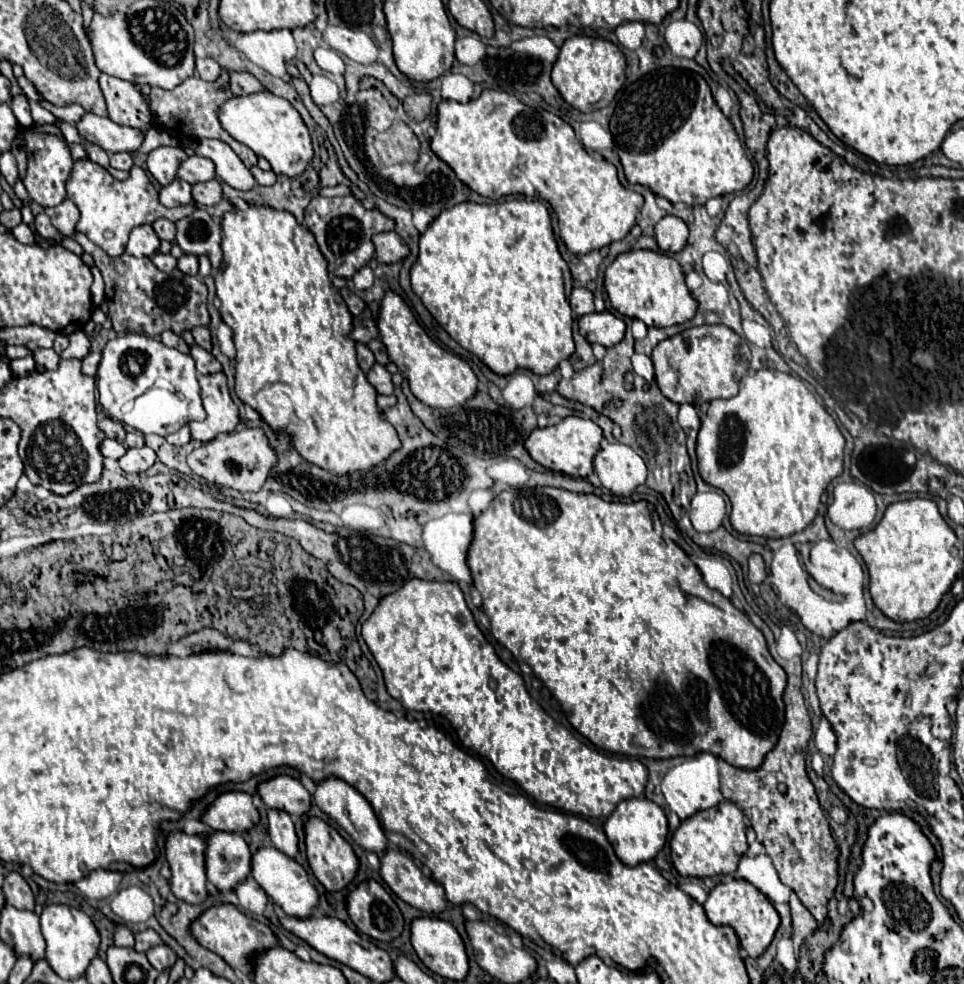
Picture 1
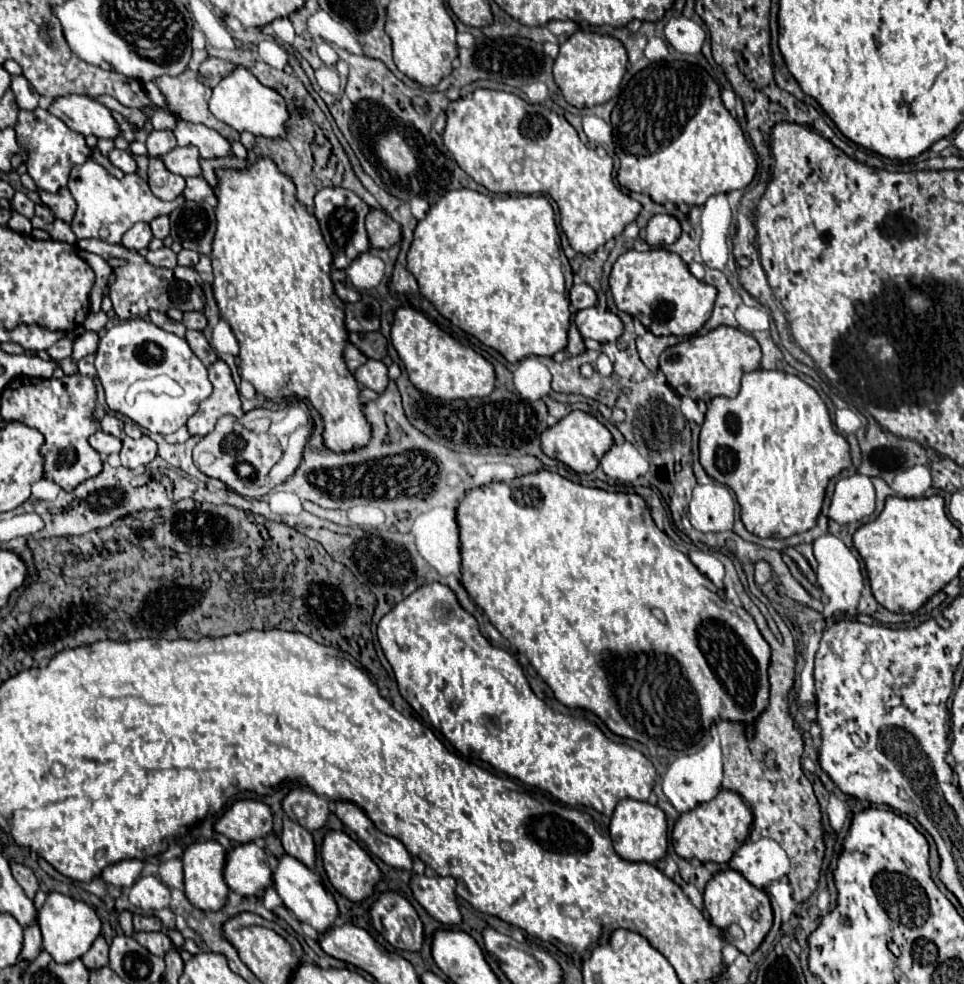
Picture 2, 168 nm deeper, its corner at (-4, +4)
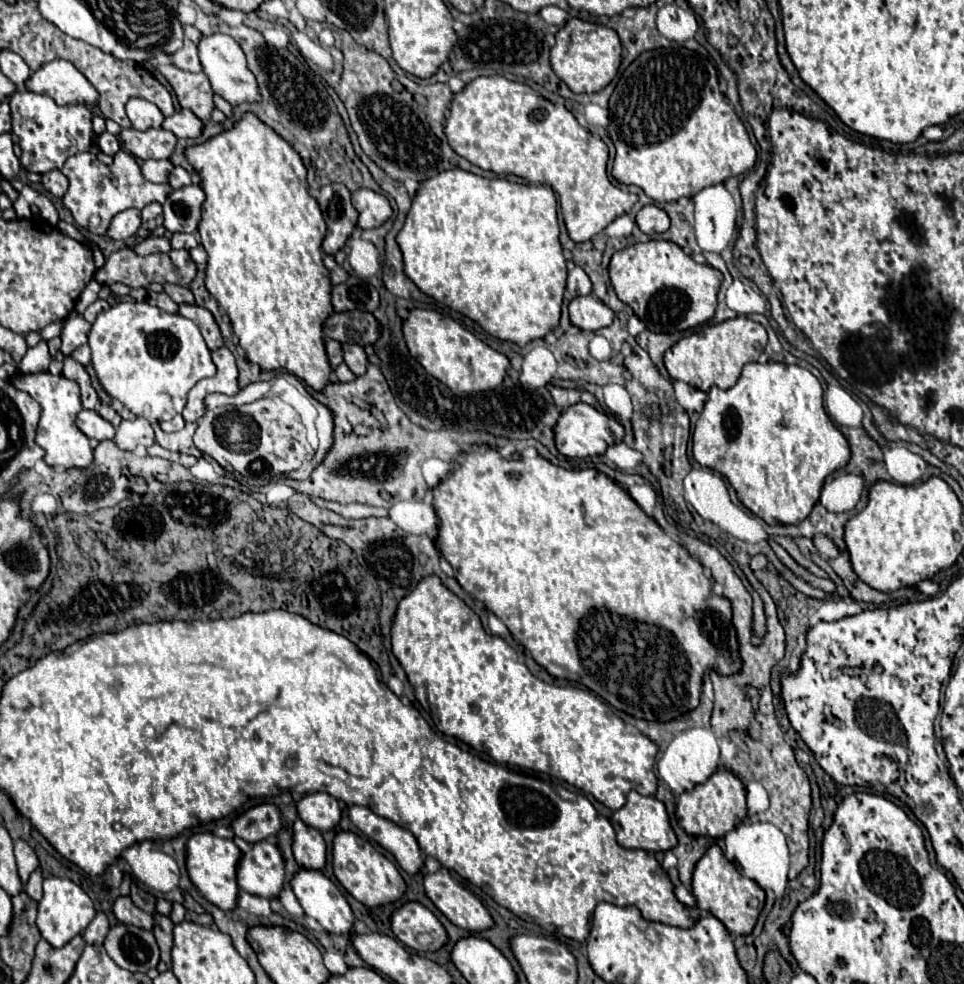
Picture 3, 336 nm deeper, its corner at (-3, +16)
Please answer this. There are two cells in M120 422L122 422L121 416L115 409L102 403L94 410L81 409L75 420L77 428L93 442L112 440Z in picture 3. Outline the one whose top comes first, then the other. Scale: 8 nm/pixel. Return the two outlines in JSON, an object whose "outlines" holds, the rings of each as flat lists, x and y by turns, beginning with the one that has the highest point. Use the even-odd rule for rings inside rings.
{"outlines":[[[100,403,96,406,96,412,116,429,120,426,120,422,122,422,121,416,115,412,115,409,113,409,111,405,108,406,107,404]],[[81,409,77,414,75,424,87,438,93,442,112,440,116,434,116,428,94,410]]]}

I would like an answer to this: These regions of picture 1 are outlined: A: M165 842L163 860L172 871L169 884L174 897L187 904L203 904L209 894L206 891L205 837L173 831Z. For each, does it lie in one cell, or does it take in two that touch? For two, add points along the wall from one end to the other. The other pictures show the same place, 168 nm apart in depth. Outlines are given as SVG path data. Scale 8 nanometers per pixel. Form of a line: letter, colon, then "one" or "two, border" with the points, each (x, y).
A: one

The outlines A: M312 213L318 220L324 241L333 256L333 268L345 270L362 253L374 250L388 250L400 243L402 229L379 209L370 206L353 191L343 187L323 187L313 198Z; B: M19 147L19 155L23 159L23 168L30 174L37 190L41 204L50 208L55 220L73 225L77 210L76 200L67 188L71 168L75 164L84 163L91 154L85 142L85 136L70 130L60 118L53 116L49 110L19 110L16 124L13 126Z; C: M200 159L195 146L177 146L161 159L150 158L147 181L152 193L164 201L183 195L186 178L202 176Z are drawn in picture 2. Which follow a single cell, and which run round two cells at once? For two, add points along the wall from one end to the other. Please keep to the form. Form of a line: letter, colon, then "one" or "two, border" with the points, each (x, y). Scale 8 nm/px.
A: two, border (371, 209), (365, 216), (364, 227), (369, 246), (372, 249)
B: two, border (66, 187), (61, 187), (53, 193), (39, 191)
C: two, border (161, 159), (173, 173), (178, 173), (185, 179)

